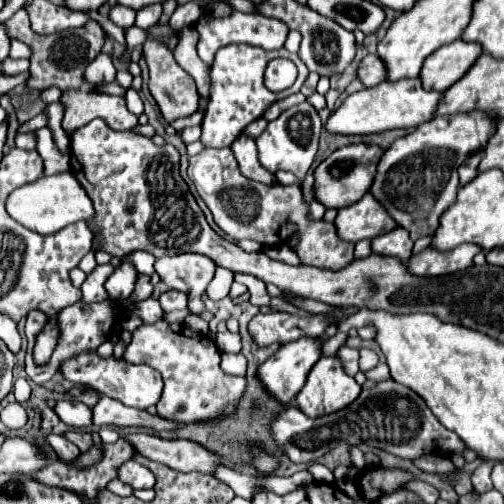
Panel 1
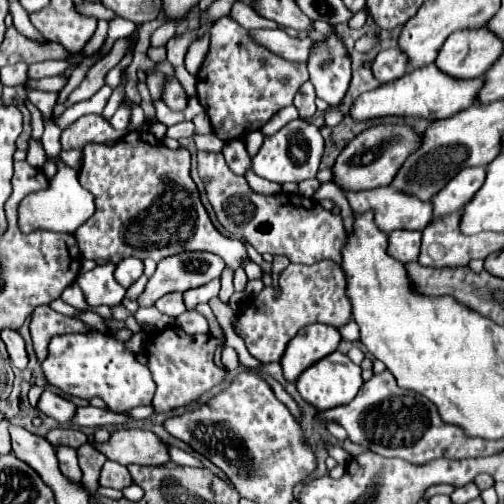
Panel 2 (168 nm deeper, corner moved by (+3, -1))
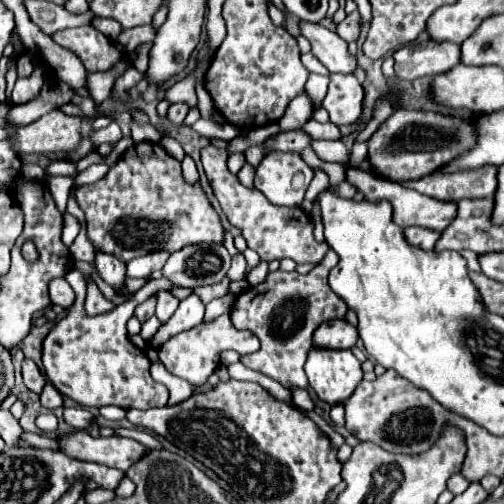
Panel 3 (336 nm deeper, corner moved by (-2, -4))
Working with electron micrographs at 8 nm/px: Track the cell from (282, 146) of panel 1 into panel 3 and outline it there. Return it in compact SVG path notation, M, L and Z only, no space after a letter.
M269 152L257 166L255 188L261 190L277 206L301 206L305 190L313 176L315 170L301 158L299 152Z

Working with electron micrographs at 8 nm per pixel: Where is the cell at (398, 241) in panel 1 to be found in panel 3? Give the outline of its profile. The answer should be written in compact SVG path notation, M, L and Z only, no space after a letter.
M419 226L405 228L405 240L407 240L411 246L423 248L423 250L427 250L427 252L433 250L437 238L439 238L439 232L433 232L433 230L427 230L427 228L419 228Z

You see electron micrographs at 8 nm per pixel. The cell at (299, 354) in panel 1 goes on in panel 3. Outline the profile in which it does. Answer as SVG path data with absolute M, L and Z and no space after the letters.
M331 320L315 330L313 346L327 350L347 350L357 344L357 338L357 328L351 326L347 320Z

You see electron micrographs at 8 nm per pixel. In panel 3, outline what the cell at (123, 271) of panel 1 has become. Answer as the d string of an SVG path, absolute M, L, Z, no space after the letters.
M151 252L143 258L135 258L127 264L127 276L129 278L149 278L151 272L163 268L167 258L169 258L167 252Z

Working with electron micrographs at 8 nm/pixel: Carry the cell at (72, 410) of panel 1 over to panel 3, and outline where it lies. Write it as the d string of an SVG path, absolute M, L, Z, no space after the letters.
M47 384L41 392L41 406L43 408L49 408L49 410L55 410L55 408L61 408L63 406L63 396L51 386Z

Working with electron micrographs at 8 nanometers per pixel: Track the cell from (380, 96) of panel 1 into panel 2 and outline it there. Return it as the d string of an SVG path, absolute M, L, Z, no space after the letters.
M434 63L412 69L406 73L406 77L386 83L374 91L368 91L360 95L354 105L350 115L354 119L372 119L372 117L382 117L382 115L412 115L412 117L426 117L426 119L446 119L456 115L462 109L468 109L478 103L478 93L484 85L484 77L476 79L456 79L446 73L442 73Z

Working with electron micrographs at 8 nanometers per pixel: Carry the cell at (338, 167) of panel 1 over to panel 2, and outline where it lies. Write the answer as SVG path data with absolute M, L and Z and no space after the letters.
M372 125L346 145L334 163L334 181L342 189L374 189L390 185L404 161L422 145L422 133L410 125Z

